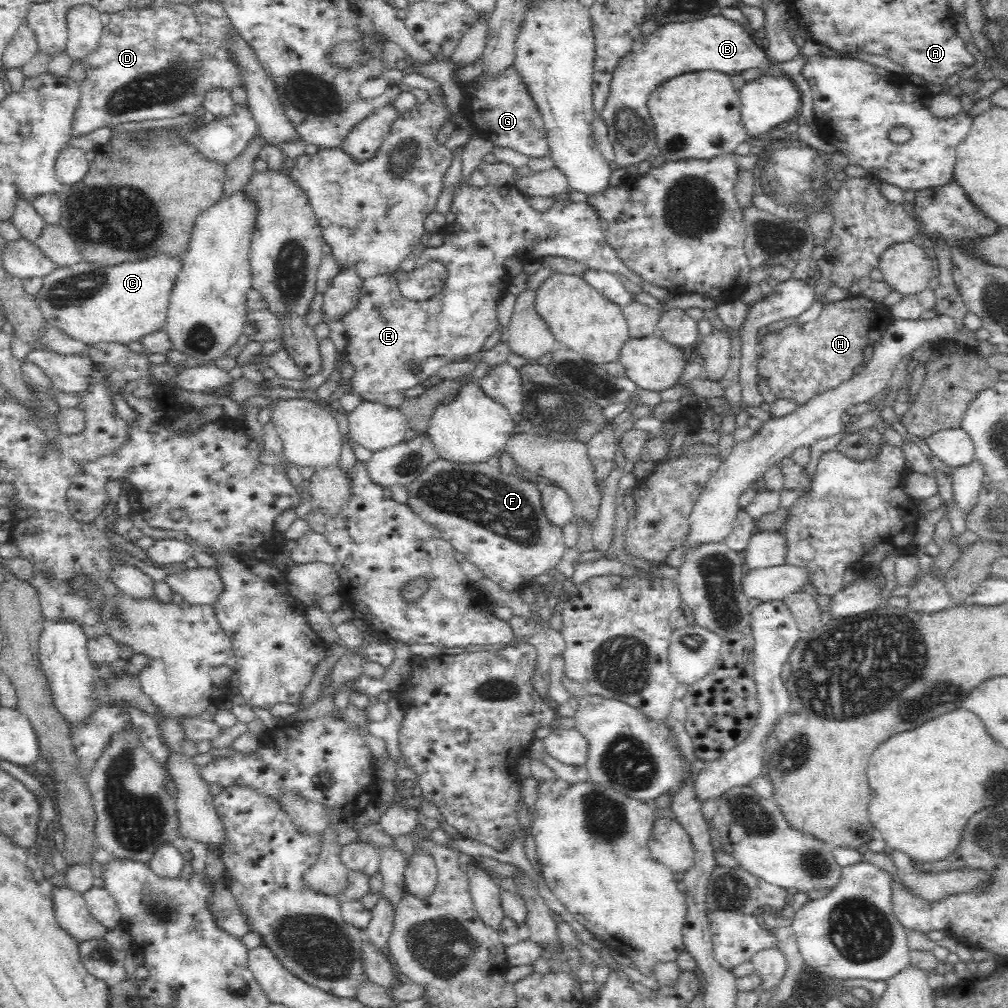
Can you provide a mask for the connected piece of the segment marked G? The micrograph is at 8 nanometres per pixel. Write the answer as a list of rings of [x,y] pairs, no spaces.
[[[513,66],[492,82],[481,75],[476,79],[476,88],[472,92],[463,91],[460,113],[472,122],[472,127],[482,139],[494,146],[513,149],[528,158],[540,158],[550,153],[547,133],[538,107],[524,88]]]

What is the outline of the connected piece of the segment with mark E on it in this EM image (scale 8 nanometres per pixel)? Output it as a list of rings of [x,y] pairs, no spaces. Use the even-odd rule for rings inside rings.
[[[462,181],[456,184],[450,211],[455,214],[455,221],[444,230],[446,236],[443,236],[443,243],[436,247],[423,248],[415,261],[415,267],[421,267],[430,260],[441,260],[449,272],[444,290],[430,300],[418,302],[402,296],[401,291],[392,286],[387,274],[371,276],[364,280],[358,289],[356,308],[343,318],[345,338],[348,342],[344,354],[354,369],[351,392],[359,395],[363,401],[379,402],[399,409],[406,399],[404,390],[422,384],[445,364],[471,358],[474,353],[482,350],[486,338],[499,328],[496,306],[507,294],[508,286],[511,284],[507,267],[504,266],[504,260],[510,256],[519,257],[523,262],[540,260],[547,256],[574,258],[597,271],[622,274],[643,288],[644,292],[665,303],[676,296],[670,289],[646,283],[626,267],[616,255],[616,251],[604,239],[598,213],[588,201],[573,202],[570,199],[559,199],[548,210],[540,212],[532,208],[528,196],[520,192],[514,184],[496,186],[487,184],[475,188]]]

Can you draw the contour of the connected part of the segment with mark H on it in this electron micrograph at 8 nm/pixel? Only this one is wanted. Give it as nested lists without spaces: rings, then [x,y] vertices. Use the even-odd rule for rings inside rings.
[[[849,296],[841,301],[825,303],[818,318],[811,322],[793,323],[783,329],[763,332],[759,350],[764,350],[764,354],[758,357],[757,371],[766,378],[770,392],[776,398],[794,400],[799,405],[806,404],[813,396],[836,388],[853,377],[854,368],[864,363],[863,349],[881,340],[890,319],[889,309],[882,302],[864,297]]]

